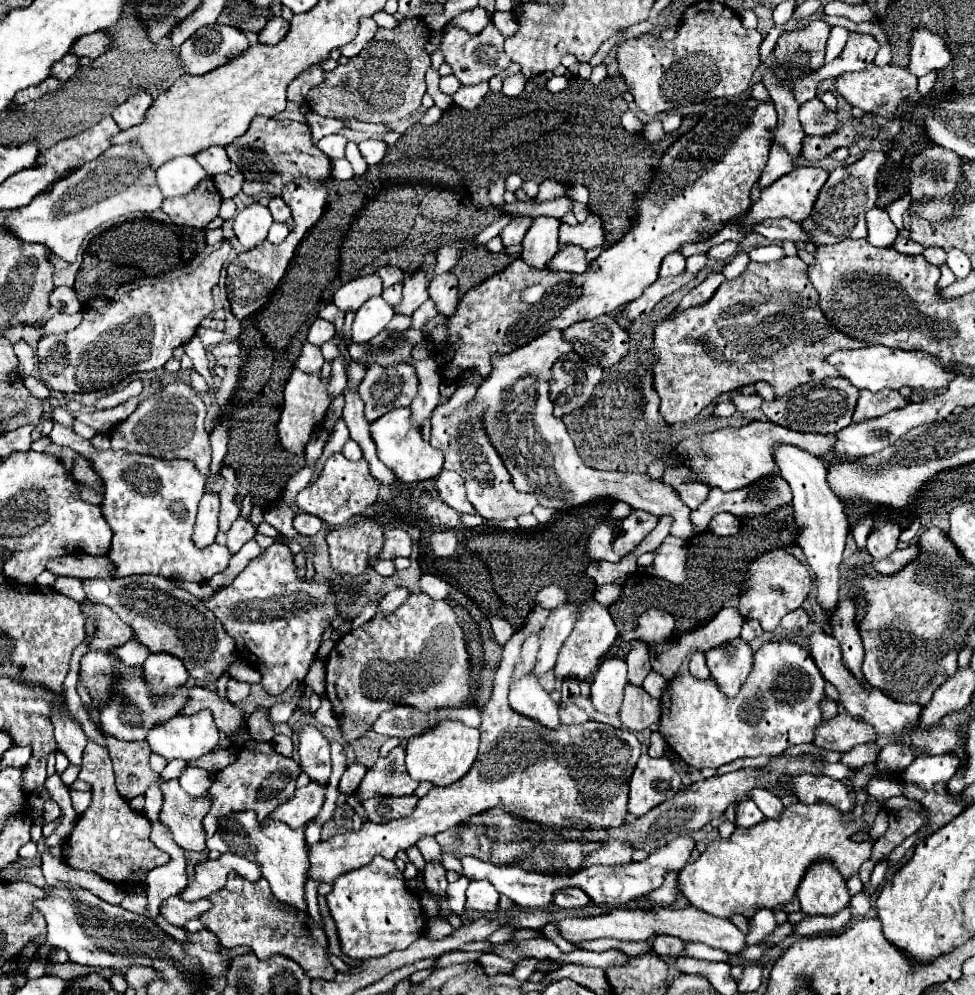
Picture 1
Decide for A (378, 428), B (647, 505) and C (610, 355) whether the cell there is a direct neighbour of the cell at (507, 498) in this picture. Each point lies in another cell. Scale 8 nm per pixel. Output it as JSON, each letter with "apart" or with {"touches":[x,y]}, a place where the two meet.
{"A":{"touches":[439,451]},"B":{"touches":[495,448]},"C":"apart"}

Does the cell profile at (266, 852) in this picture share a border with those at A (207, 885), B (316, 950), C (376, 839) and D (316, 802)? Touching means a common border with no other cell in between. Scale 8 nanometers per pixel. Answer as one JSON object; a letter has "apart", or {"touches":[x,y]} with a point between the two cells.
{"A":{"touches":[247,859]},"B":{"touches":[279,899]},"C":{"touches":[309,863]},"D":{"touches":[281,821]}}

